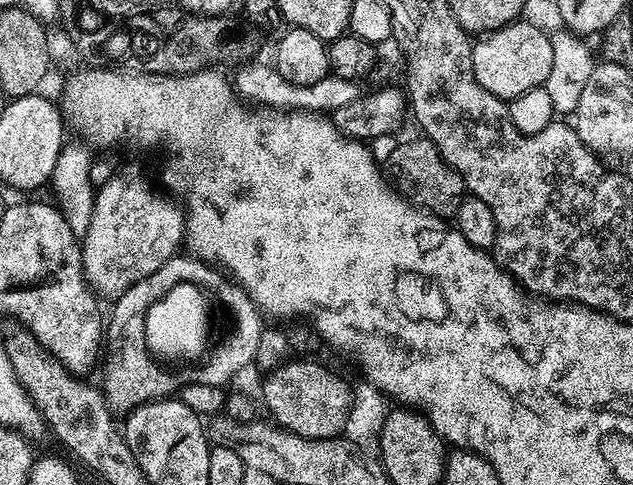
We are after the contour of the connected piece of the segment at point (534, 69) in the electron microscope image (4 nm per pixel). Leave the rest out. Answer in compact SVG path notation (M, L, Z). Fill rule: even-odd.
M524 21L511 22L509 26L483 35L472 48L472 63L478 84L482 84L486 92L505 100L545 85L553 63L551 37L547 33L544 35L534 23Z

